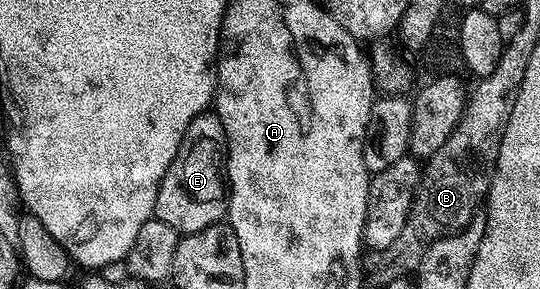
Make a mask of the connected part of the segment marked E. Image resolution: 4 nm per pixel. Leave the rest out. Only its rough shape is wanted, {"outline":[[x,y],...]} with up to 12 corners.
{"outline":[[193,117],[157,189],[154,218],[180,236],[227,214],[227,138]]}

